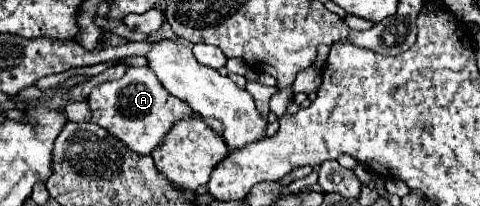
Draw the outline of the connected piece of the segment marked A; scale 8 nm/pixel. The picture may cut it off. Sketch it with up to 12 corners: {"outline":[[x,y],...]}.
{"outline":[[148,67],[96,85],[92,123],[150,155],[196,115]]}

